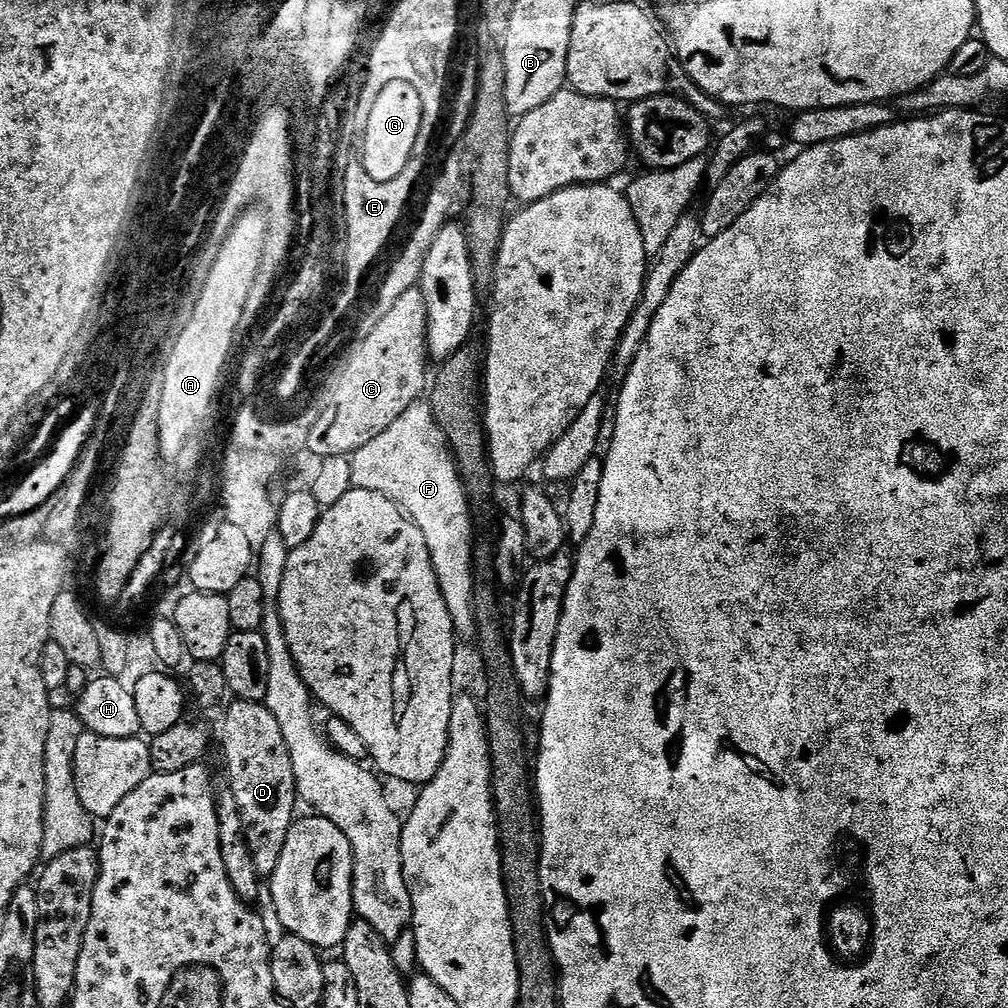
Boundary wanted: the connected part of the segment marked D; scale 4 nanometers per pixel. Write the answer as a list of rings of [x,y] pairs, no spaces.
[[[233,699],[223,712],[224,721],[220,724],[220,736],[218,732],[218,748],[220,744],[224,751],[224,768],[228,771],[226,787],[238,802],[238,814],[242,814],[242,830],[246,830],[246,846],[250,846],[250,854],[254,858],[254,870],[258,870],[261,878],[271,878],[274,870],[278,870],[282,846],[286,846],[286,838],[298,816],[294,762],[290,762],[290,750],[286,750],[286,738],[282,738],[282,729],[278,727],[274,714],[270,714],[270,710],[262,702]]]

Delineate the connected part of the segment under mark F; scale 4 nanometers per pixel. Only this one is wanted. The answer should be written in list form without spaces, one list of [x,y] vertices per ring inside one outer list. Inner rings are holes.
[[[417,402],[413,404],[411,408],[406,410],[406,414],[402,414],[389,426],[387,432],[378,434],[378,438],[374,438],[372,444],[362,446],[362,450],[352,453],[350,457],[352,461],[352,486],[362,490],[373,488],[376,492],[391,496],[394,503],[400,505],[407,516],[416,523],[418,530],[422,530],[422,538],[426,538],[426,546],[430,550],[434,574],[438,578],[438,586],[442,590],[442,598],[446,602],[446,610],[450,610],[450,618],[452,619],[452,624],[456,627],[456,635],[460,638],[464,638],[464,636],[472,638],[476,635],[476,618],[472,609],[472,596],[476,593],[478,583],[477,577],[472,577],[472,564],[474,565],[472,515],[474,515],[474,512],[469,505],[468,495],[464,492],[464,483],[460,481],[460,474],[455,459],[441,447],[442,449],[436,448],[433,450],[432,461],[429,464],[423,464],[422,461],[416,460],[413,464],[405,466],[404,473],[400,473],[400,468],[396,464],[392,464],[387,468],[387,464],[392,460],[392,448],[388,444],[396,444],[399,440],[424,440],[431,432],[435,433],[436,431],[436,422],[432,419],[432,413],[427,403]],[[371,460],[377,464],[377,468],[373,472],[371,466],[368,465]]]

